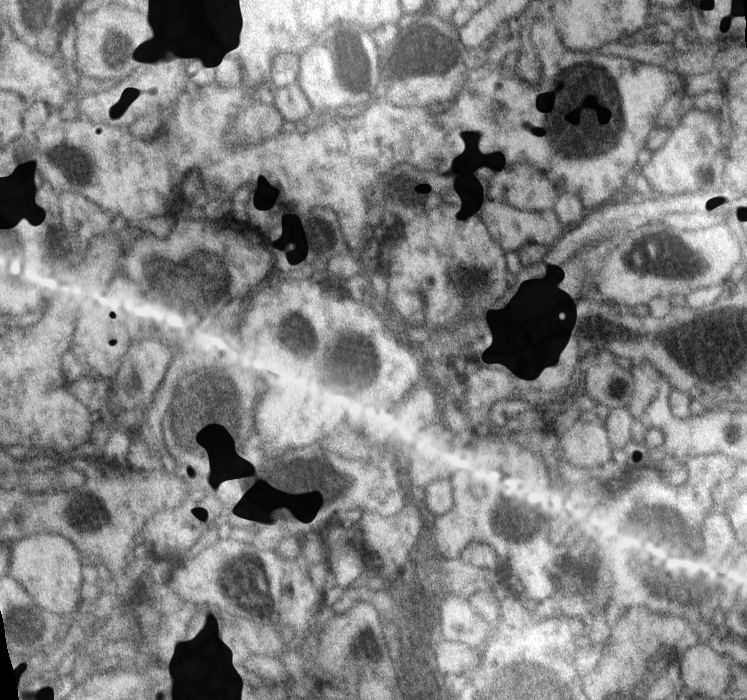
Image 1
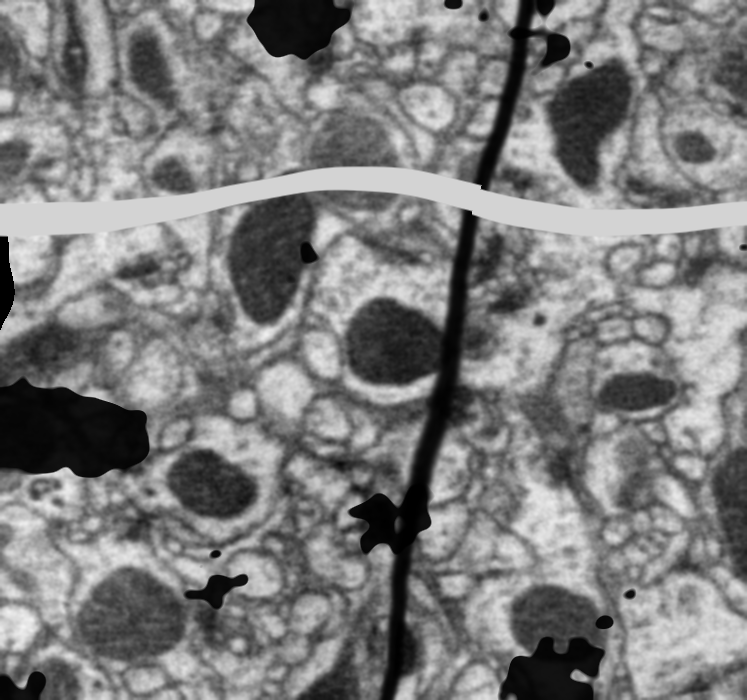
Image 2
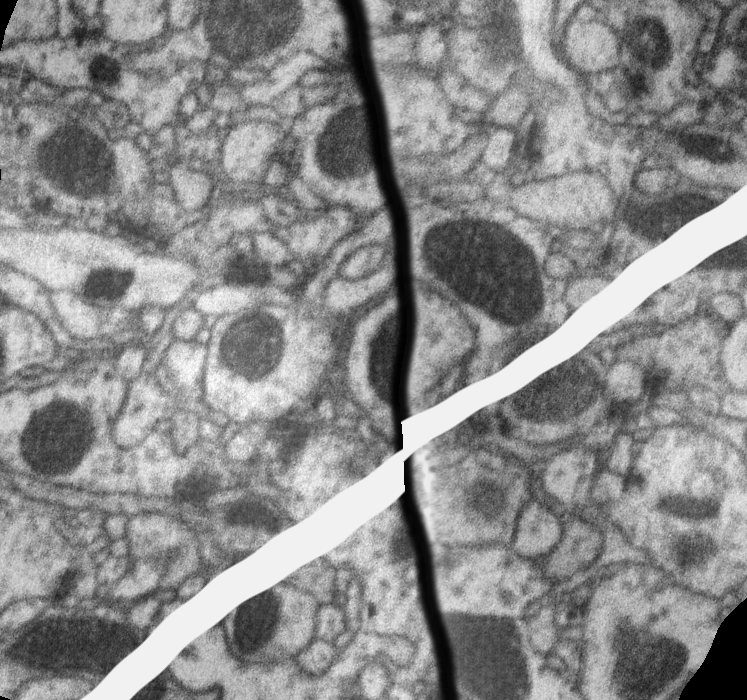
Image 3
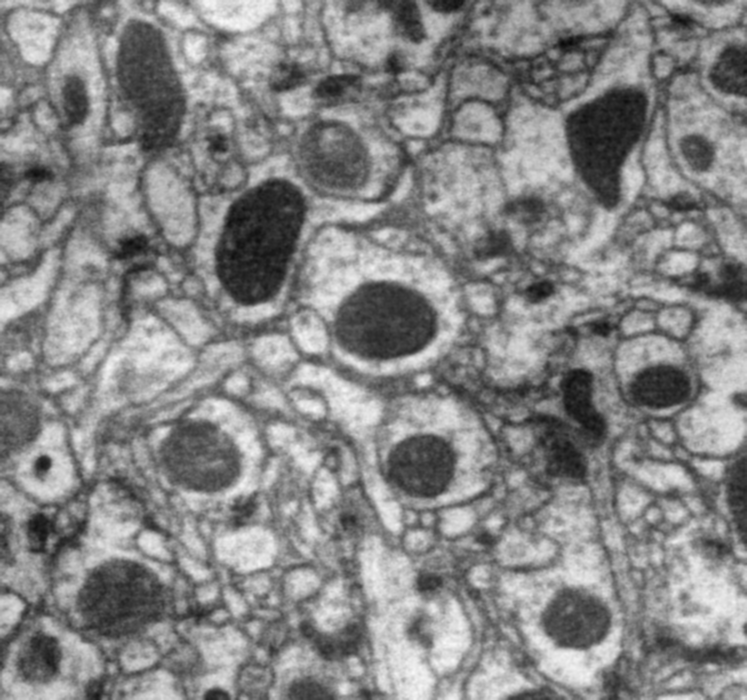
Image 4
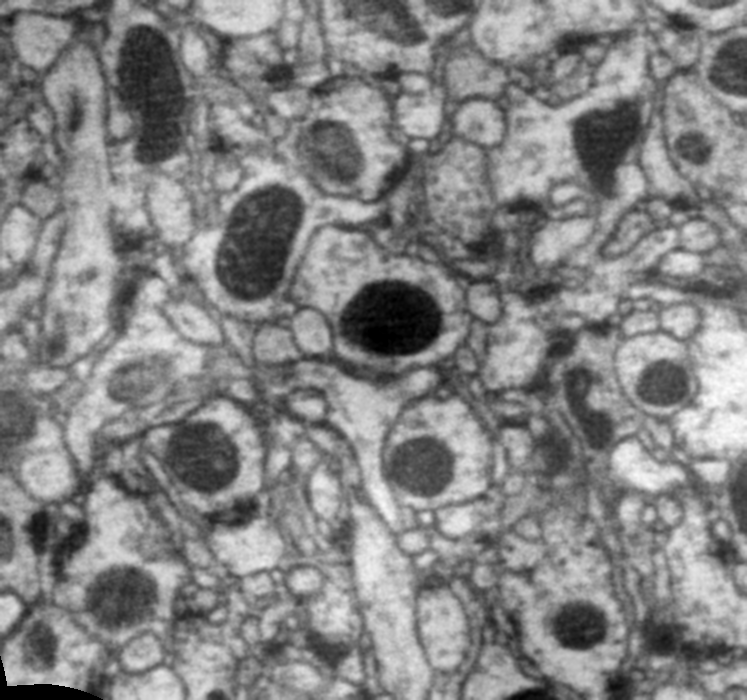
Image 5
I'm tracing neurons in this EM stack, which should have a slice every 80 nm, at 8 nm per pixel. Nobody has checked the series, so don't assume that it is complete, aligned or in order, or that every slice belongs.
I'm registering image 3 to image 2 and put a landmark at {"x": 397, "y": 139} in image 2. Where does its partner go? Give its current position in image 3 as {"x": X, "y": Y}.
{"x": 549, "y": 430}

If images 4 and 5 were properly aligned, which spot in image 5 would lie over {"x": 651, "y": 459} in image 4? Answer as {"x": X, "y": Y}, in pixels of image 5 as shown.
{"x": 651, "y": 459}

